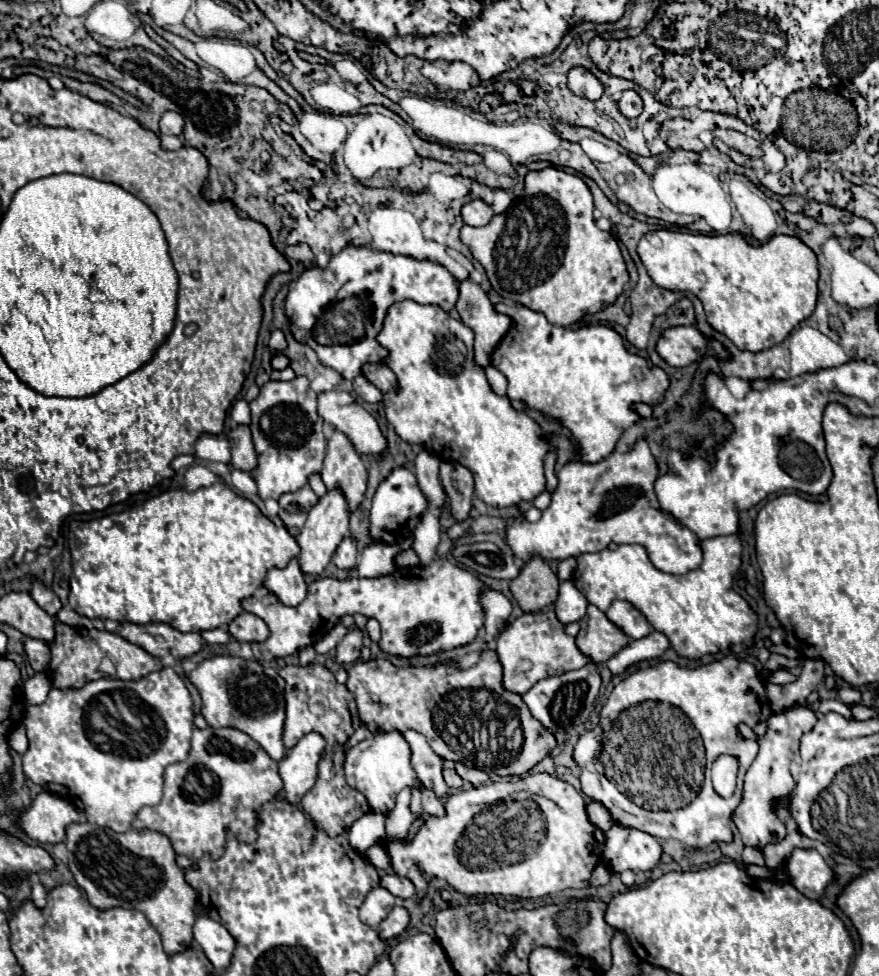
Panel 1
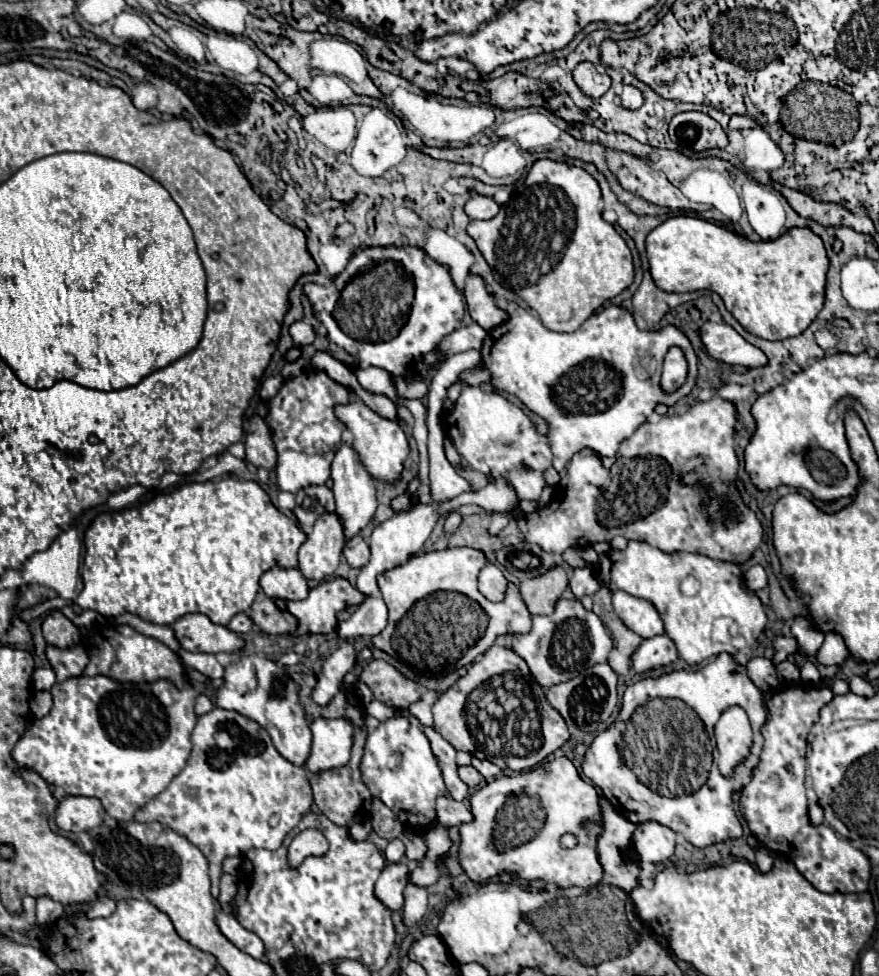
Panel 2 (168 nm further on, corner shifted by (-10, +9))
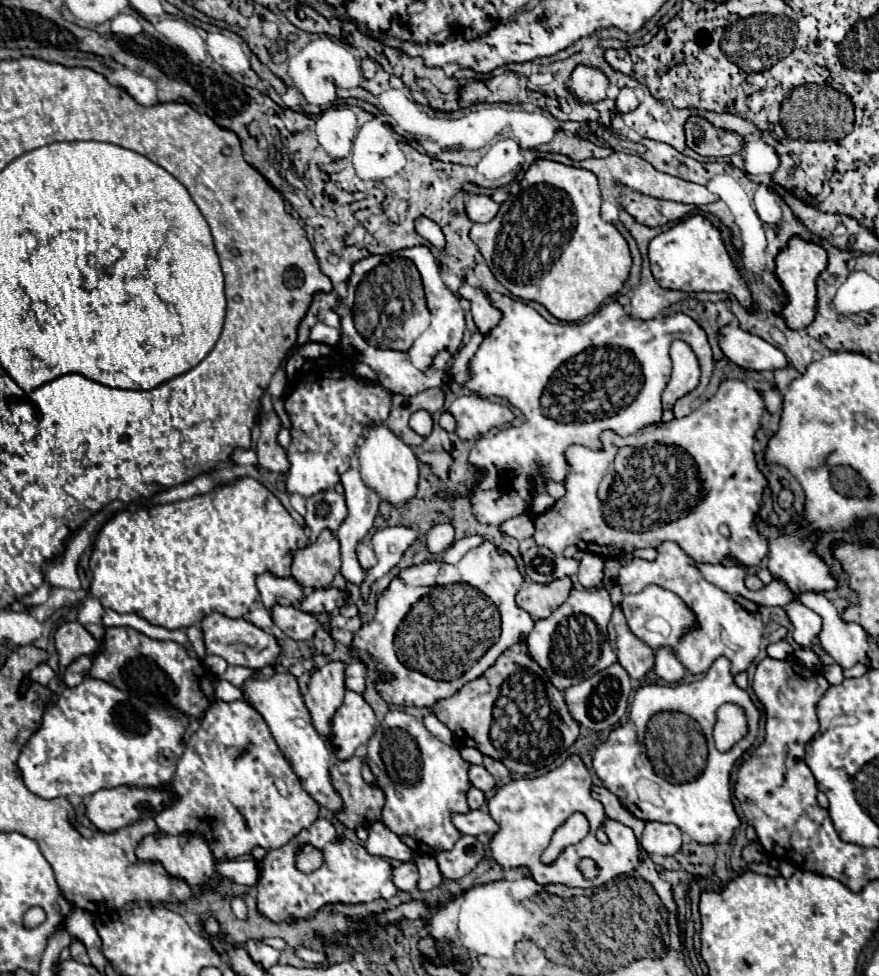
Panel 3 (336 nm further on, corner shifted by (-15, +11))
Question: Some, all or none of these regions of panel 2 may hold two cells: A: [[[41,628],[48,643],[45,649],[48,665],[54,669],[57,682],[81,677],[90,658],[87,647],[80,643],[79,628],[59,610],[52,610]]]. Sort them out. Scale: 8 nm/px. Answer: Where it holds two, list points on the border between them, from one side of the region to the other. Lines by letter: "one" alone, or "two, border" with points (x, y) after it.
A: two, border (79, 643), (68, 648), (60, 648), (52, 644), (47, 645)

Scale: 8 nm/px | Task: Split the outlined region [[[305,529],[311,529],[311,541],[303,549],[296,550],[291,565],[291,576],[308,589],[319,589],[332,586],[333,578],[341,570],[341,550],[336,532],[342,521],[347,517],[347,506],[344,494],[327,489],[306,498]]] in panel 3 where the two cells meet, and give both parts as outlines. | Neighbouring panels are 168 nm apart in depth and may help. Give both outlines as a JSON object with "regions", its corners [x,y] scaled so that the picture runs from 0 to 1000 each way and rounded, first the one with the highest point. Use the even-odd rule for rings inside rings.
{"regions":[[[[372,501],[348,510],[347,542],[354,542],[354,554],[359,554],[367,542],[383,545],[389,534],[395,530],[391,506]]],[[[367,542],[359,554],[337,564],[331,590],[350,603],[378,600],[379,592],[388,584],[388,564],[382,545]]]]}

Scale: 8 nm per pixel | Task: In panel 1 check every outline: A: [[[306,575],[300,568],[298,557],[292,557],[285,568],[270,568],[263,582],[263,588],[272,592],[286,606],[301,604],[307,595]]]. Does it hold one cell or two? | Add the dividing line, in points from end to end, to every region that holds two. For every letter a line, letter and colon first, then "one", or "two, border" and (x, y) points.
A: one

